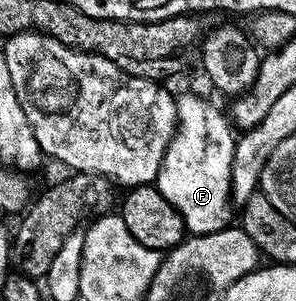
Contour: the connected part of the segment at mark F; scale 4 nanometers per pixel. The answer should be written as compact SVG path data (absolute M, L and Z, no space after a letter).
M180 93L177 105L179 125L159 168L157 179L159 191L183 217L188 235L224 230L233 222L231 169L237 141L236 131L229 125L228 115L224 111L222 114L213 103L206 102L195 94Z

